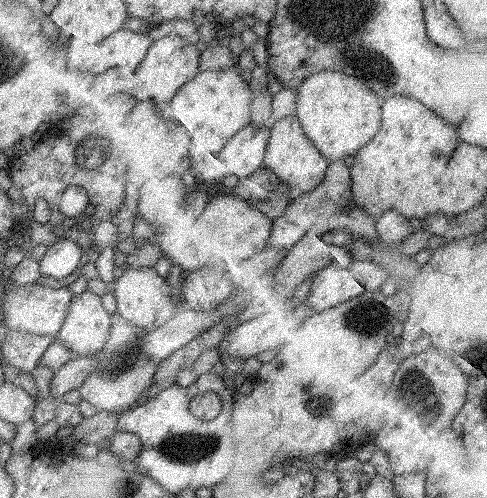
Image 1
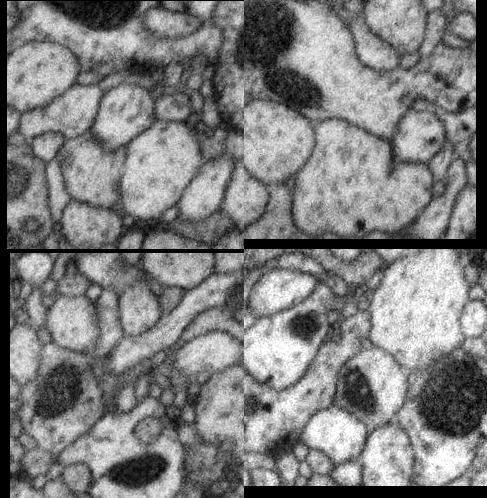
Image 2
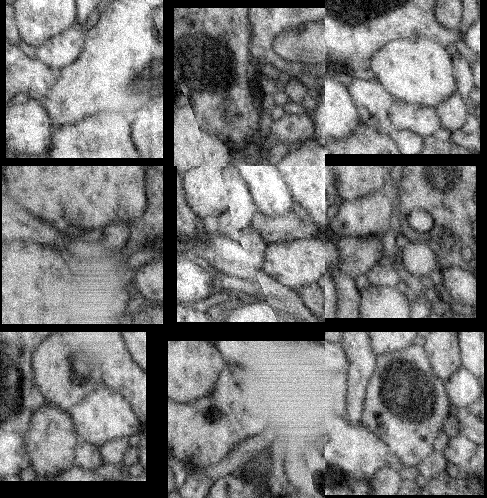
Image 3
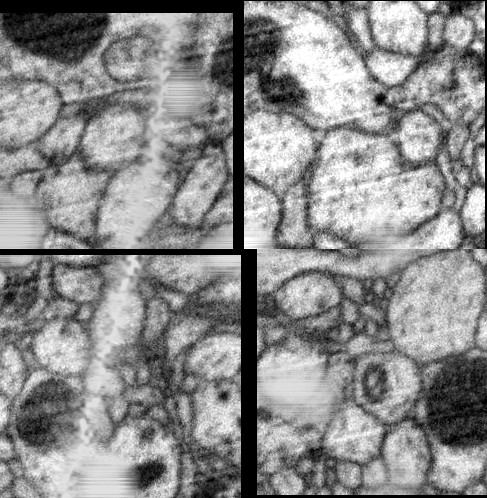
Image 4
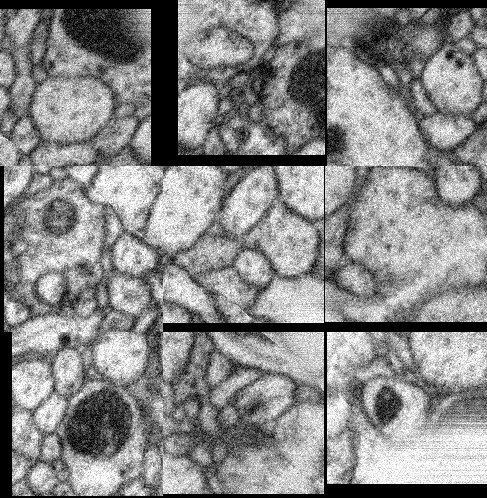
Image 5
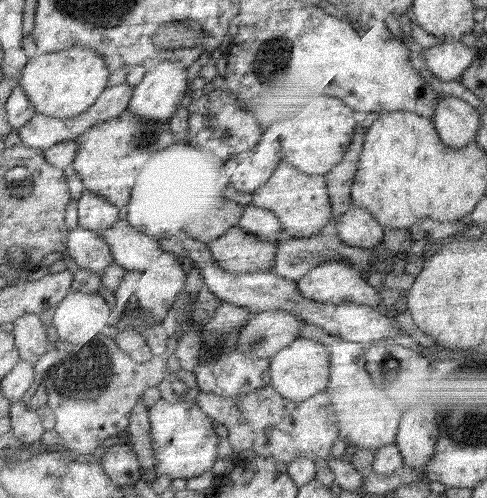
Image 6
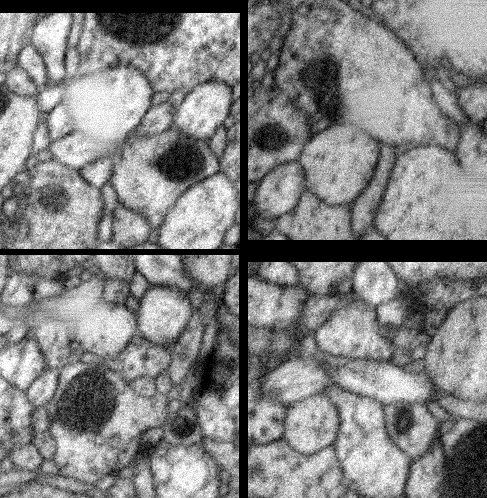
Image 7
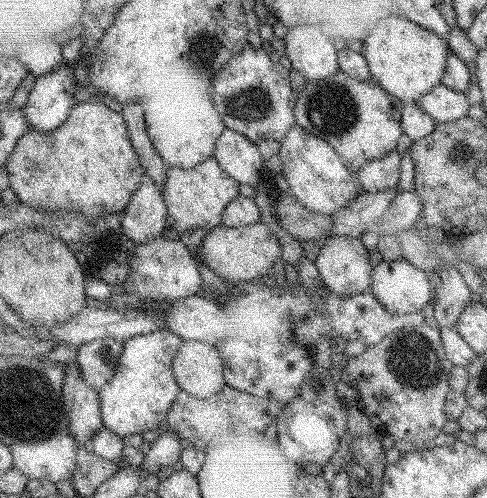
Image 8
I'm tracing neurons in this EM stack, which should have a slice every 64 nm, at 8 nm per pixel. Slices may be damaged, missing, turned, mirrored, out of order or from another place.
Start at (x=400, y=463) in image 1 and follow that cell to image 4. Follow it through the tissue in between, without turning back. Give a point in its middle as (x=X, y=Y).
(x=353, y=436)

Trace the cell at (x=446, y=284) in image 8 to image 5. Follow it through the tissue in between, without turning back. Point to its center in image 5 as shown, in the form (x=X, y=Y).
(x=69, y=366)

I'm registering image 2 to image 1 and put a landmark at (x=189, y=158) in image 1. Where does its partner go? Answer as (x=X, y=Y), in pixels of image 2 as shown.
(x=124, y=192)

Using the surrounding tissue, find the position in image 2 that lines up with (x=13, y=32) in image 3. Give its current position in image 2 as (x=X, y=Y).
(x=426, y=36)

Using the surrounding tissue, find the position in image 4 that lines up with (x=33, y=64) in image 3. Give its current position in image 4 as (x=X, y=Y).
(x=415, y=78)

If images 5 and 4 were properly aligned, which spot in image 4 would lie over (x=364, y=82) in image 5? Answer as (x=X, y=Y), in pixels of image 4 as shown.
(x=306, y=28)

